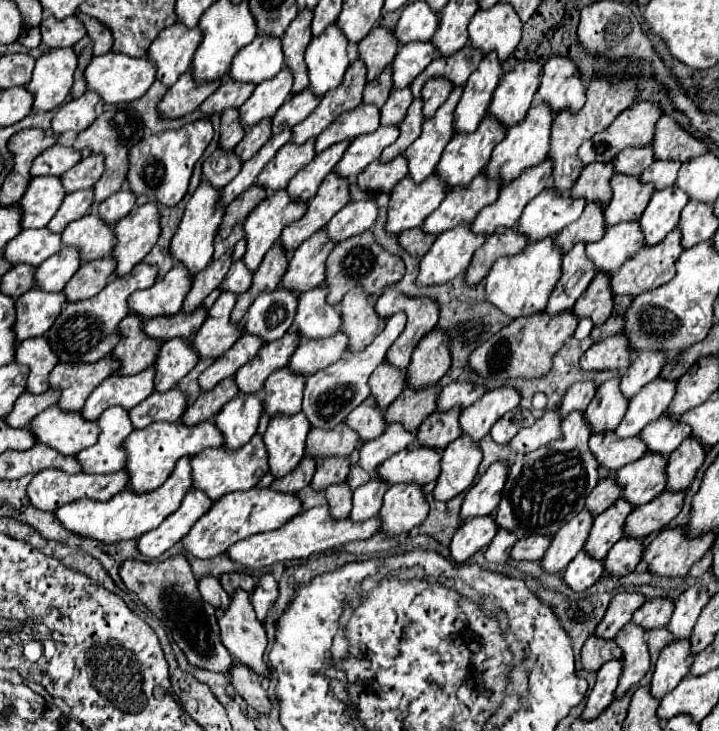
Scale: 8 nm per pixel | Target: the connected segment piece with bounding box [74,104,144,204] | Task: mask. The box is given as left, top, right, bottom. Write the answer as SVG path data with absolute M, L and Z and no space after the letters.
M128 104L120 106L120 108L106 108L86 130L82 130L74 142L76 150L82 148L90 148L92 152L100 152L106 156L106 170L102 174L102 178L94 184L94 204L100 204L102 200L106 200L108 196L112 196L114 192L118 192L118 188L124 186L126 180L126 172L128 172L128 154L130 148L134 144L138 144L144 136L144 122L140 112L136 112L134 108L130 108Z

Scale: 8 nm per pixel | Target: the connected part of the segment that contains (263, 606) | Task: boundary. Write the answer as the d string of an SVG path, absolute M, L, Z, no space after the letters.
M266 572L260 576L260 580L252 592L252 606L254 606L260 622L264 622L264 618L276 598L278 598L278 584L276 584L274 576L270 572Z

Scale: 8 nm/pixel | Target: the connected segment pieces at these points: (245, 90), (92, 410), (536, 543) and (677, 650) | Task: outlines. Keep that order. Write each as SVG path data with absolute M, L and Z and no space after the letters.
M226 80L210 98L204 100L200 110L206 116L214 112L224 112L226 108L240 108L252 94L254 84L234 84L234 80Z
M148 366L146 370L134 376L112 374L88 396L82 408L82 416L86 420L98 420L98 416L110 406L122 406L124 410L132 410L152 392L154 392L154 366Z
M526 536L518 540L510 552L512 560L540 560L550 546L552 536Z
M674 640L660 652L652 676L652 694L656 698L664 698L680 684L684 676L688 676L690 656L690 640Z

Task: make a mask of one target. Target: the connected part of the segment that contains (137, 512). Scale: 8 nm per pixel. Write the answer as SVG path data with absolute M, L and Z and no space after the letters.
M180 458L174 472L170 478L156 490L146 492L146 494L134 494L134 490L126 488L120 494L112 496L108 502L98 502L98 500L76 500L72 504L66 504L56 510L58 520L62 522L64 528L100 540L100 542L118 542L118 540L138 540L142 534L148 530L154 530L156 526L162 524L166 516L176 512L182 504L182 498L190 490L190 460L192 458Z

